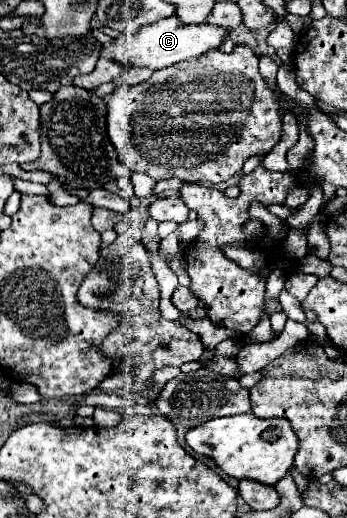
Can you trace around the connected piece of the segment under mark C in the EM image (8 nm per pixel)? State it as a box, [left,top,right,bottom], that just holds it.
[102,16,230,70]

